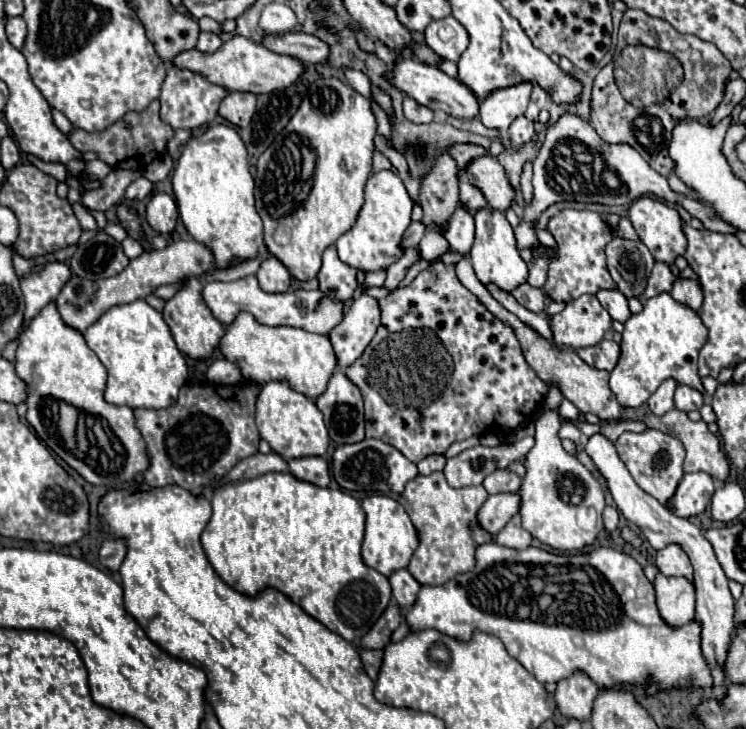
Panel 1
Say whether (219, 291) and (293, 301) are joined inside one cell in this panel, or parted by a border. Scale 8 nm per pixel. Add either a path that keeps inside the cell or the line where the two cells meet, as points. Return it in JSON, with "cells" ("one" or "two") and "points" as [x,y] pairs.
{"cells":"one","points":[[253,300]]}

